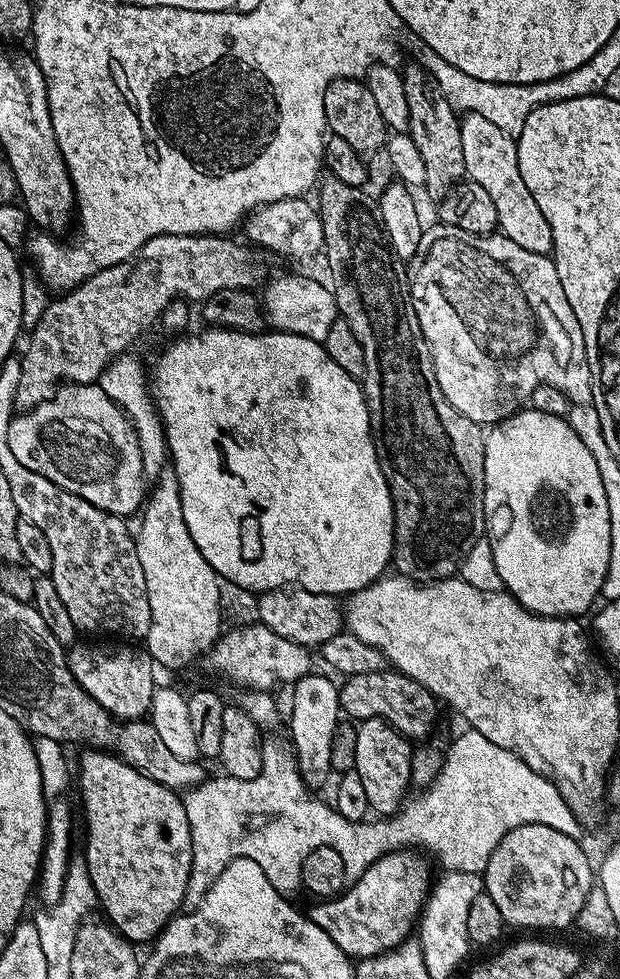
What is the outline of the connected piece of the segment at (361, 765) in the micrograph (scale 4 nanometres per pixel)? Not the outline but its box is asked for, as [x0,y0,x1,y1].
[355,720,413,817]

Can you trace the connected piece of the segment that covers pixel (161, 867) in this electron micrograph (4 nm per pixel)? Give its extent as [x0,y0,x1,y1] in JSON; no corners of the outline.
[80,750,192,942]

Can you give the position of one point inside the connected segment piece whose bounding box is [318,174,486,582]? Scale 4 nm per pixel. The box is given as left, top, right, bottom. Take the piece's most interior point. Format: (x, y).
(432, 459)

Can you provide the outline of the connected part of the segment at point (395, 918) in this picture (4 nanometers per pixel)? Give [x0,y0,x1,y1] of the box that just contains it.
[307,850,432,960]

